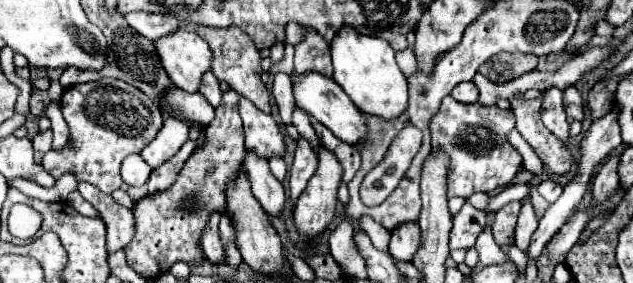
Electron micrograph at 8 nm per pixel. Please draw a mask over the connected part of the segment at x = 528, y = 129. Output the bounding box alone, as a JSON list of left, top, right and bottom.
[510,97,574,175]

